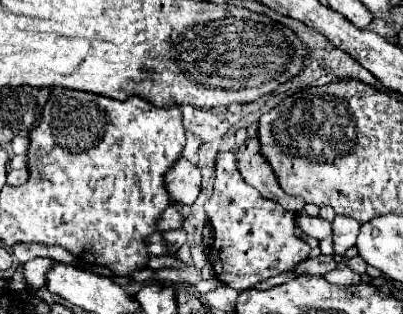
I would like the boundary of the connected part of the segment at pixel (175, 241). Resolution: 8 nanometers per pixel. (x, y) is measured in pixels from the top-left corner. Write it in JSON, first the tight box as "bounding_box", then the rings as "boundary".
{"bounding_box":[163,229,185,255],"boundary":[[[175,229],[175,231],[167,231],[163,233],[163,241],[167,245],[167,255],[175,255],[175,251],[185,243],[185,231],[183,229]]]}

